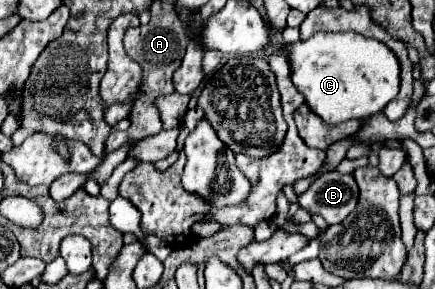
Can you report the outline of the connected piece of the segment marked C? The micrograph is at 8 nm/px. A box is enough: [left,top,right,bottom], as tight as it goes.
[284,31,400,125]

